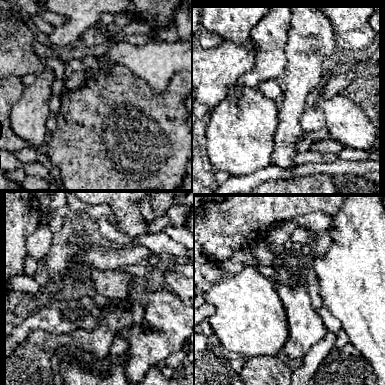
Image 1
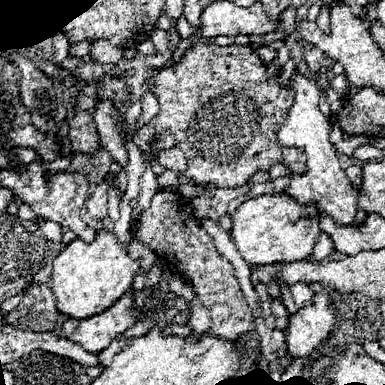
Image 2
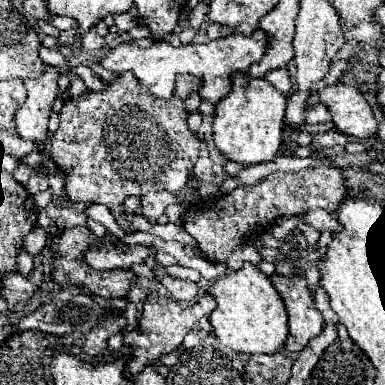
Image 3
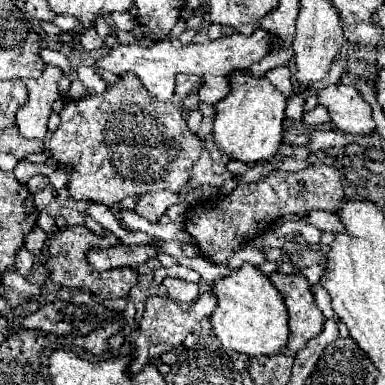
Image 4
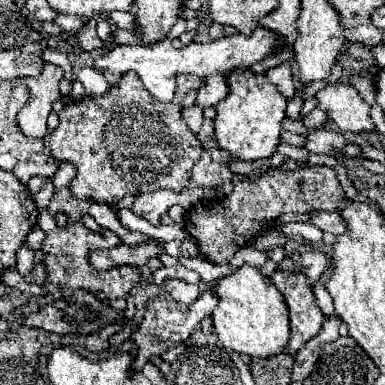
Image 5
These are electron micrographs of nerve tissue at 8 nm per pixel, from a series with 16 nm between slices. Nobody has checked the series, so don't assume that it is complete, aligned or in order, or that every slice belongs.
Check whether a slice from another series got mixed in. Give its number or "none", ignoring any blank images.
none

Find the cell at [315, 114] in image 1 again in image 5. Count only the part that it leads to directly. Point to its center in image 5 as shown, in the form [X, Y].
[318, 117]

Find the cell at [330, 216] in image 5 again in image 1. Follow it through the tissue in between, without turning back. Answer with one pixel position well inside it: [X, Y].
[319, 222]

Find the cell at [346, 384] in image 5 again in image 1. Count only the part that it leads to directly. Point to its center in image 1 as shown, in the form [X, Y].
[343, 384]

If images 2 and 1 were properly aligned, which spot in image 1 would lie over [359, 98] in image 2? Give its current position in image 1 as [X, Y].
[141, 3]

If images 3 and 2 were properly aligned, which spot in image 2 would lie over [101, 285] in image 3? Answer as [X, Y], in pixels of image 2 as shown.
[80, 127]

